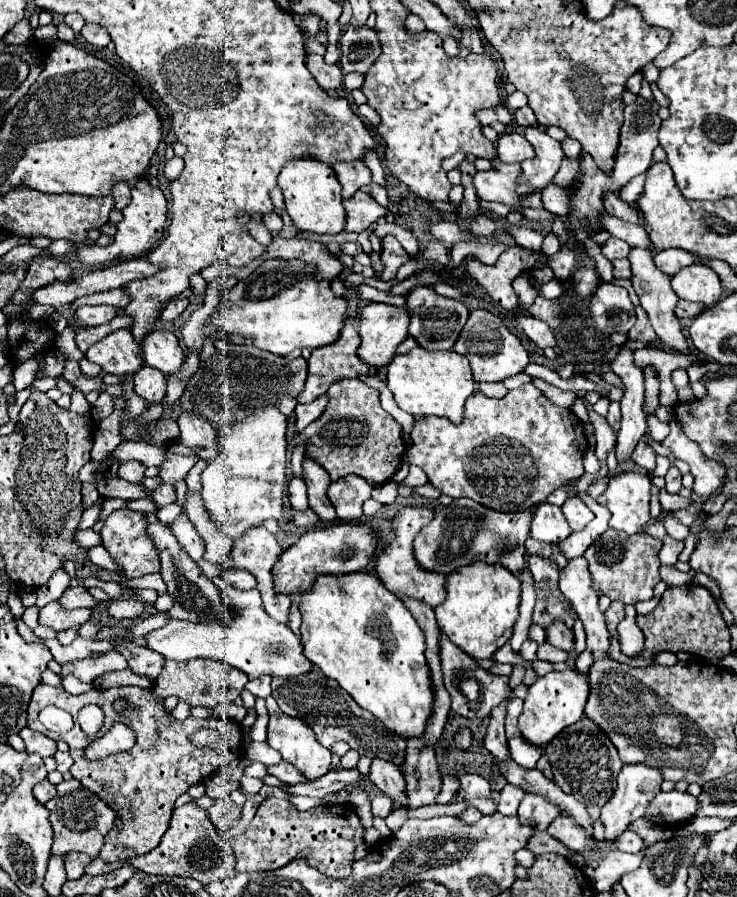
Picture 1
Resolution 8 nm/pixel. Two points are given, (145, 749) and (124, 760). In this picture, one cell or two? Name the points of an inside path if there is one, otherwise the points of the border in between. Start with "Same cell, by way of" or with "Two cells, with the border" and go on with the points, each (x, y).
Same cell, by way of (138, 767)

